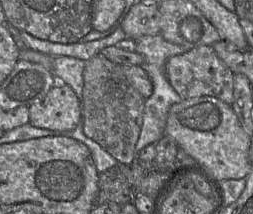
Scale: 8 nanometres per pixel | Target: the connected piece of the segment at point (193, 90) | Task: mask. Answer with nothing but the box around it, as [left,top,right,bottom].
[166,46,233,106]

